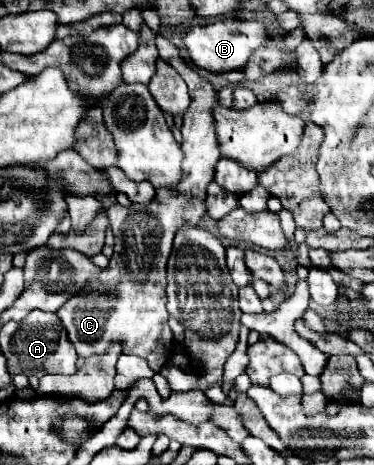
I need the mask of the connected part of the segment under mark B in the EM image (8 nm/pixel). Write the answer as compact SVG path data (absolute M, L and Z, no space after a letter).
M217 20L211 24L203 26L191 26L183 38L183 44L189 52L189 58L193 60L195 66L205 68L209 72L229 72L229 70L239 70L247 64L251 52L257 46L267 44L269 36L265 32L263 22L245 22L245 20Z

